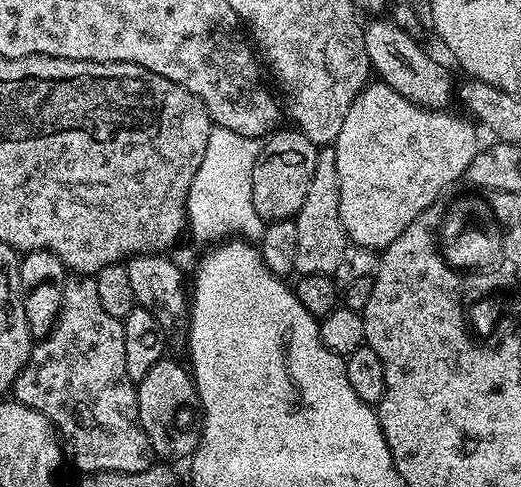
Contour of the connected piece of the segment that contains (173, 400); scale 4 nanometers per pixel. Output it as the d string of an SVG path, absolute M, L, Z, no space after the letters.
M163 357L162 365L156 365L156 369L152 369L152 373L148 373L148 379L143 379L144 385L136 385L136 387L144 387L144 389L136 389L138 393L138 423L144 429L144 433L148 437L150 442L150 450L155 456L158 455L159 460L170 461L166 459L182 459L185 460L187 457L193 456L194 449L198 445L198 436L200 434L200 408L198 406L198 390L194 387L194 380L190 378L190 372L185 366L182 367L172 357Z

